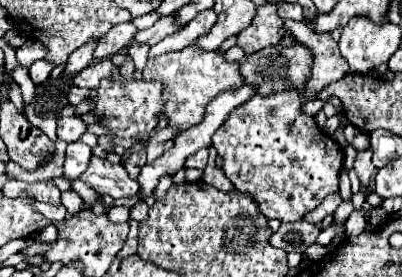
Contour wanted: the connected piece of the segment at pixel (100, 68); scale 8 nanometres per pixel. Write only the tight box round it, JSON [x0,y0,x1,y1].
[71,59,117,89]

